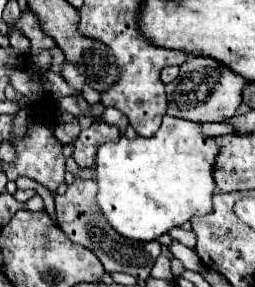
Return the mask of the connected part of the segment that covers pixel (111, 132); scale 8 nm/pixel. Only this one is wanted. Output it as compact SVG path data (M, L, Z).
M94 121L74 141L74 155L72 157L80 167L90 167L90 165L94 165L96 149L106 141L116 141L118 137L120 137L118 127L108 125L104 121Z

